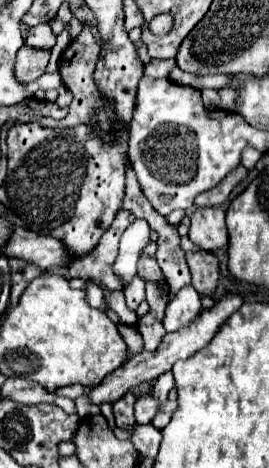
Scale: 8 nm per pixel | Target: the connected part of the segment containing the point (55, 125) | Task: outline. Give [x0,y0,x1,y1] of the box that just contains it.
[38,24,112,132]

